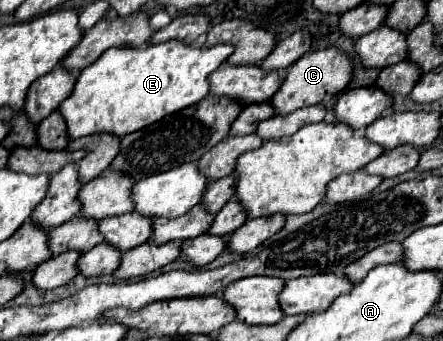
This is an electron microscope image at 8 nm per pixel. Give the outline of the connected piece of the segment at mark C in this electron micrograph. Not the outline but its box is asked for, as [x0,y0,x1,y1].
[268,49,352,115]

